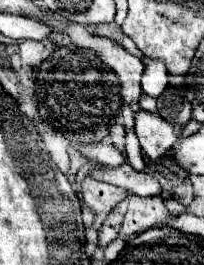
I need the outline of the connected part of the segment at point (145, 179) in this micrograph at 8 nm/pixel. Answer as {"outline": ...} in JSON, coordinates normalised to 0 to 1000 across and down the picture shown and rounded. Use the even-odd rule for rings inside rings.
{"outline":[[[598,619],[578,634],[529,634],[529,626],[471,634],[441,664],[500,687],[588,702],[637,732],[676,732],[676,740],[765,740],[794,725],[794,702],[784,687],[765,687],[755,664],[716,649],[667,649],[637,619]]]}

